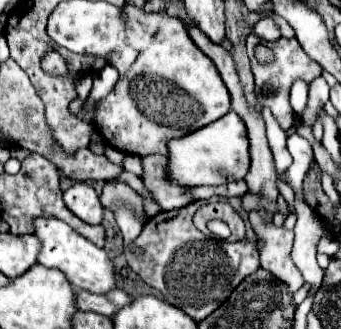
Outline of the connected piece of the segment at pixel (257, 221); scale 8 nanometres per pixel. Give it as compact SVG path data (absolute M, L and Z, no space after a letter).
M249 212L249 222L261 244L261 266L275 278L281 278L281 282L287 282L291 292L299 290L305 280L291 260L293 232L275 226L263 212Z

